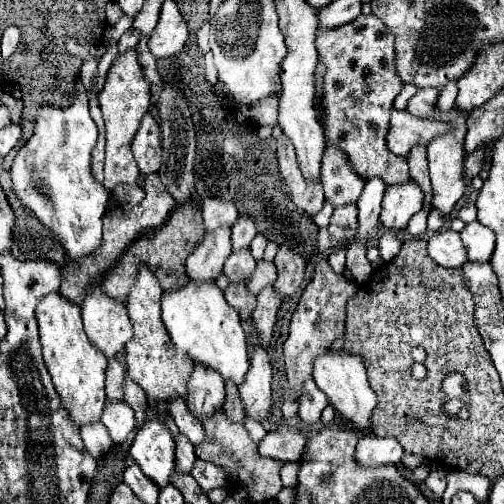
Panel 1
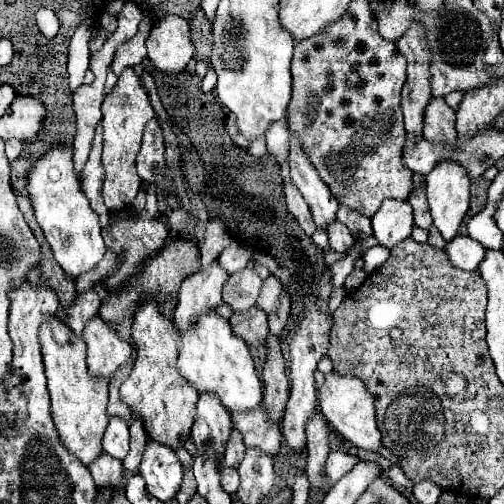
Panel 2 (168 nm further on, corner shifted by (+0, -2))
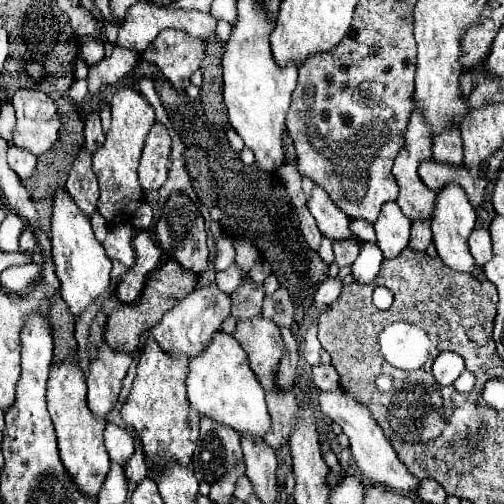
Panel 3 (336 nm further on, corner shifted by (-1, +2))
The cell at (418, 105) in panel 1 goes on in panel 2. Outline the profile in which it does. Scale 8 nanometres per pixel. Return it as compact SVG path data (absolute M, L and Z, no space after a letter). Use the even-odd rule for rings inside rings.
M431 98L423 114L423 136L429 142L451 142L457 136L455 112L447 106L443 98Z

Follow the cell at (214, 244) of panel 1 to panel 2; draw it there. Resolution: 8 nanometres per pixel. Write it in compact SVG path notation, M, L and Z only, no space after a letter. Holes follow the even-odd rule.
M219 260L211 262L195 274L189 274L179 288L179 302L173 314L173 322L179 330L189 328L195 318L221 304L221 288L229 274L221 268Z

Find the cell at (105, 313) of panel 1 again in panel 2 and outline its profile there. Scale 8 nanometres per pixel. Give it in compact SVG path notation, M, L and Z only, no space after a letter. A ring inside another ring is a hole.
M93 316L83 330L87 344L87 366L95 376L111 378L113 372L131 358L131 344L117 338L115 330L99 316Z

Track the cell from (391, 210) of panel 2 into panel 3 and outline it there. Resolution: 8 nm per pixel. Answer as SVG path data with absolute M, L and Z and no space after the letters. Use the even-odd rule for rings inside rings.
M394 202L382 206L374 230L378 236L376 244L382 250L384 258L396 258L408 246L410 224L412 222L398 210L398 206L394 206Z

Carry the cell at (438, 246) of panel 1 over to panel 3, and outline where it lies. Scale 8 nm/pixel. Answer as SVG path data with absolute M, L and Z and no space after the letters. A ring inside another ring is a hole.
M478 228L470 234L468 238L470 244L470 252L476 260L478 266L484 266L488 260L492 260L492 242L490 242L490 232L486 228Z

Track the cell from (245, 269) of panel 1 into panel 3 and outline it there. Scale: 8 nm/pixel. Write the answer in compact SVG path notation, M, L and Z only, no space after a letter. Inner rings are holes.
M242 282L242 286L230 296L232 298L232 316L236 320L246 320L262 312L264 290L262 284L256 282Z

